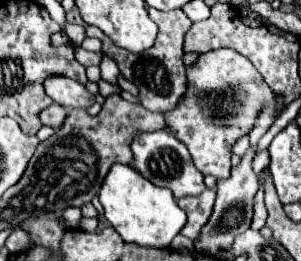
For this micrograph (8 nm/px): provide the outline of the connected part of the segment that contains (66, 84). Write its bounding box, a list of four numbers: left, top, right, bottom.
[44,77,94,109]

